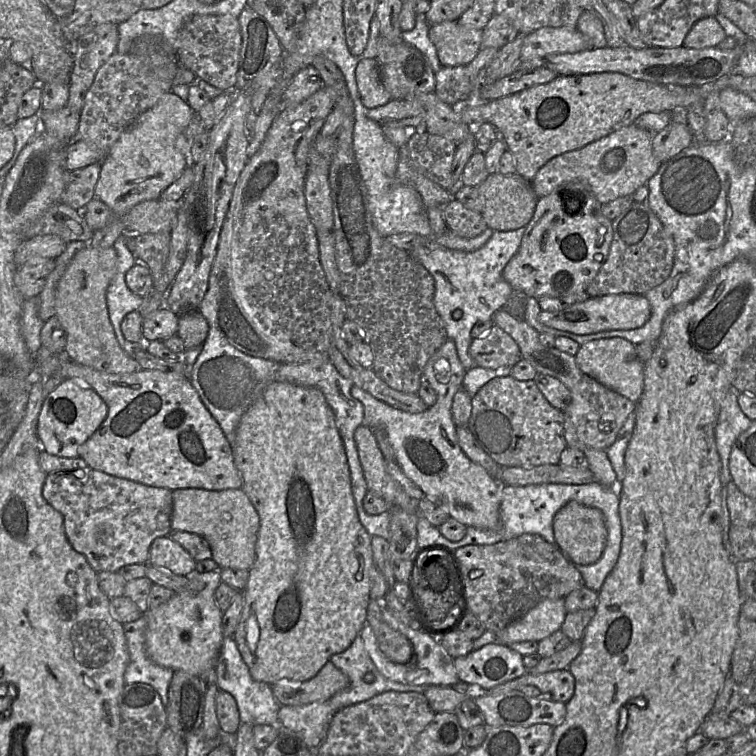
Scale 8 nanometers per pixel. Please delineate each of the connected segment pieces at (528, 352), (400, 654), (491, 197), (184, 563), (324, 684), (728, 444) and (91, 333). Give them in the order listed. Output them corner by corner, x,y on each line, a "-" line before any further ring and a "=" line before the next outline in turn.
499,309
493,314
492,323
516,342
522,358
527,360
538,374
556,378
570,391
571,401
563,411
567,446
583,452
589,448
606,451
613,445
629,415
635,413
636,404
583,373
574,356
556,348
544,347
539,342
539,333
524,319
515,318
505,309
=
370,599
367,607
366,624
369,624
376,636
378,646
382,653
390,661
405,664
410,661
413,654
413,649
410,641
400,632
392,629
384,620
382,615
382,602
379,600
=
490,174
485,181
477,186
477,190
482,199
481,215
487,227
492,231
525,228
533,216
539,199
534,193
530,181
525,180
518,174
=
168,536
153,540
149,550
148,565
185,577
198,573
195,571
196,561
=
332,662
307,681
285,681
270,685
280,705
302,706
325,702
349,685
349,678
=
730,389
721,404
718,421
715,427
715,440
720,456
721,489
728,486
732,480
729,470
729,459
733,444
740,434
745,432
752,424
741,410
737,402
738,393
=
88,245
78,251
58,282
55,297
55,315
65,330
65,354
71,361
108,374
130,374
140,369
139,364
118,343
107,308
106,292
116,274
116,270
117,253
113,246
100,249

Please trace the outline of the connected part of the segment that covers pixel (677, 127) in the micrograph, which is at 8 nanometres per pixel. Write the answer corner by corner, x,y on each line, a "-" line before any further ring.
672,121
658,133
652,133
652,150
656,158
665,162
690,147
695,138
688,125

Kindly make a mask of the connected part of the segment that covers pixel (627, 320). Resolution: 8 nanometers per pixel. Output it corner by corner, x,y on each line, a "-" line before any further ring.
626,293
589,297
583,302
564,306
557,312
541,311
538,315
538,321
557,330
576,335
587,335
608,330
640,328
649,320
650,315
651,307
644,295

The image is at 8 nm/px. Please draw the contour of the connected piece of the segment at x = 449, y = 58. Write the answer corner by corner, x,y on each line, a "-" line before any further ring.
458,21
431,25
428,35
434,44
442,66
470,64
481,49
483,30
469,28

